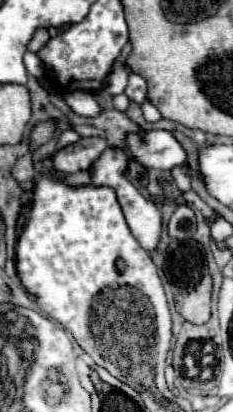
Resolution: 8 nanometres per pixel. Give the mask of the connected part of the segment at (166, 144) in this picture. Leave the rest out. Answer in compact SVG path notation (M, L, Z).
M147 131L141 139L139 135L127 135L127 147L135 161L145 167L173 169L187 163L187 151L169 131Z

